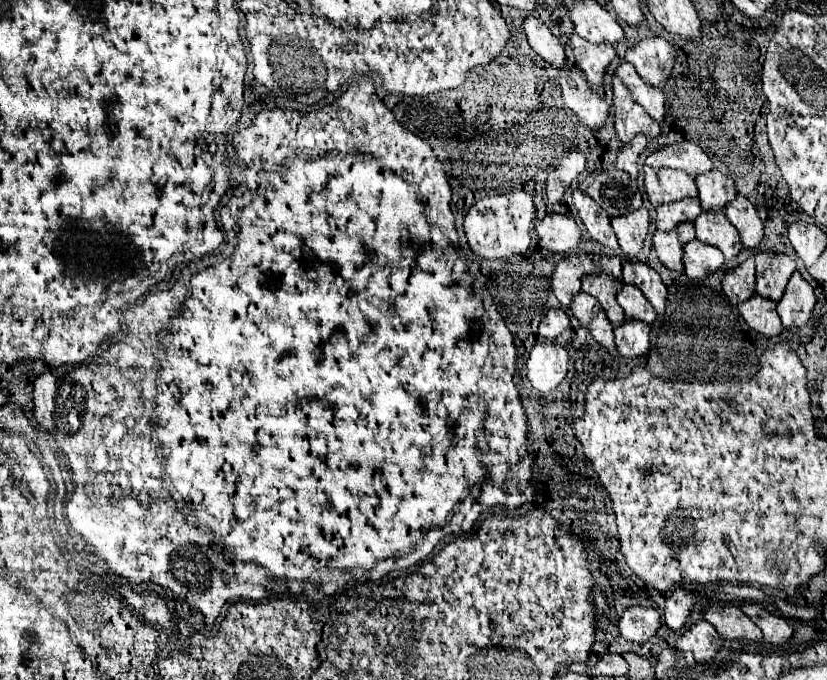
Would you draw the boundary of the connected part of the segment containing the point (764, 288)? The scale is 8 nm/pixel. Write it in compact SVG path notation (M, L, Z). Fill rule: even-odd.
M761 251L755 255L757 263L757 293L765 299L779 301L785 285L795 271L795 261L783 253Z

